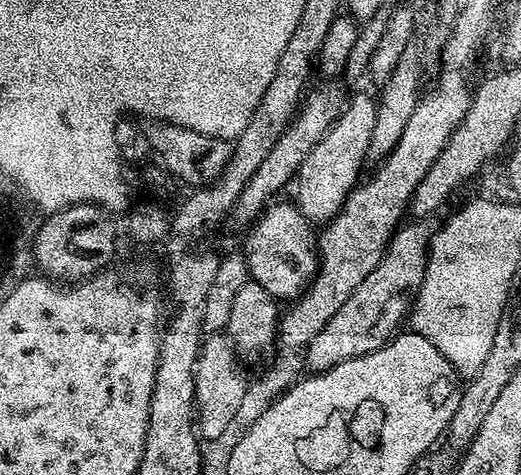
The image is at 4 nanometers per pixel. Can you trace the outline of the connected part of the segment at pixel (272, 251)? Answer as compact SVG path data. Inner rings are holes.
M269 202L259 218L247 228L244 236L248 236L244 239L242 251L248 261L251 282L262 285L262 289L277 301L292 301L316 276L318 243L314 238L313 224L300 214L295 202L276 202Z

